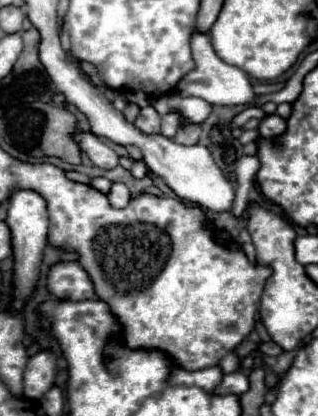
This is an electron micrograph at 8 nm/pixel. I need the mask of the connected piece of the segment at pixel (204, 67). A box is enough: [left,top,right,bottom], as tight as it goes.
[176,32,254,104]

